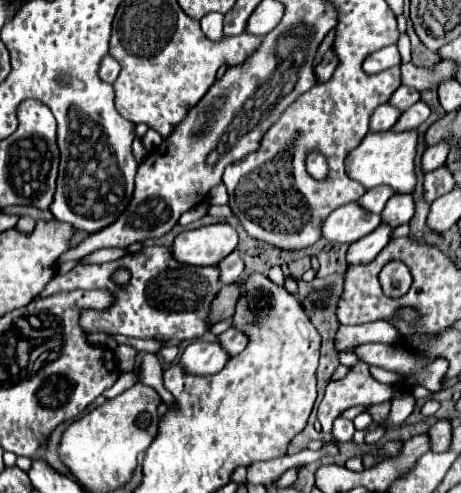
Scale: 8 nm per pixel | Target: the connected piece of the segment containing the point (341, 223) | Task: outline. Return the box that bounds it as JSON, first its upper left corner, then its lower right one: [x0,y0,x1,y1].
[322,203,378,243]

